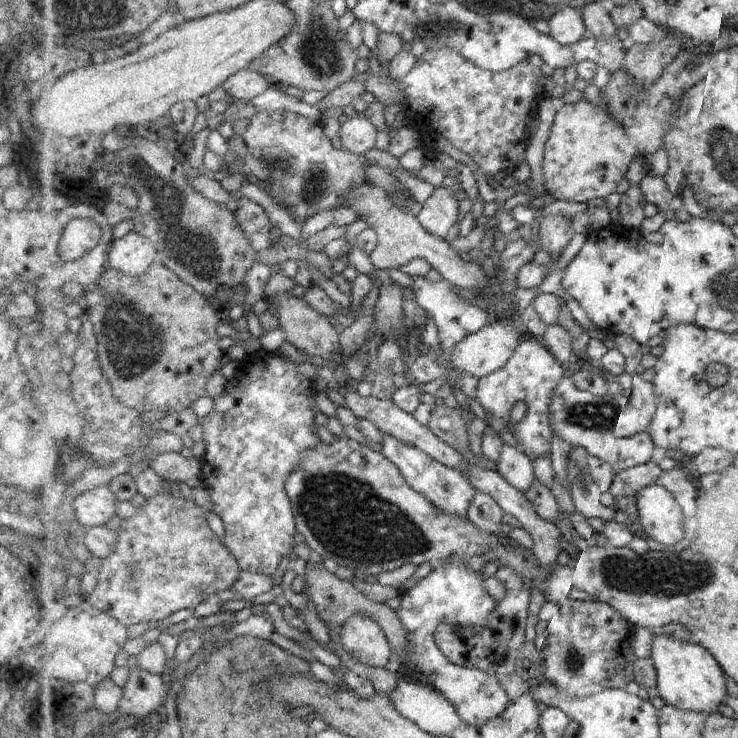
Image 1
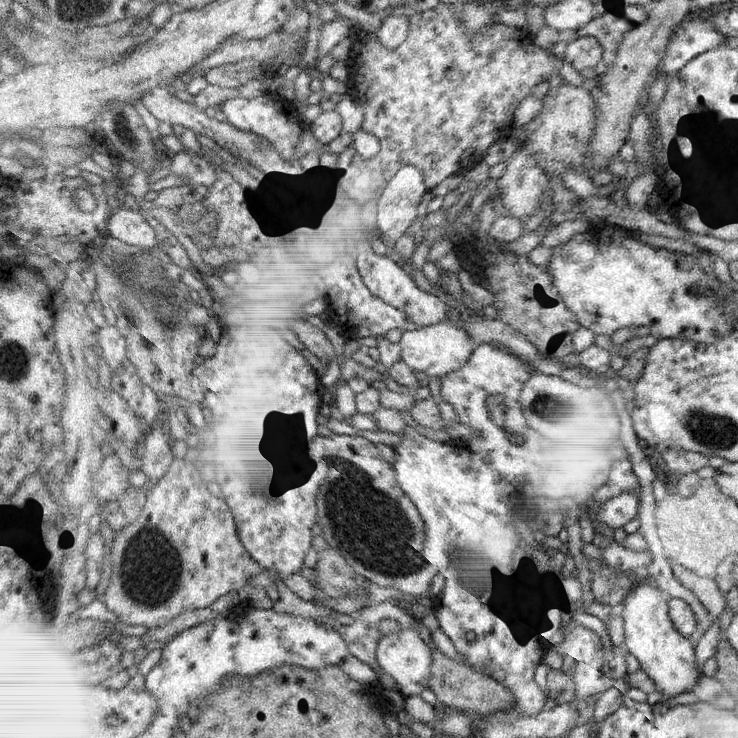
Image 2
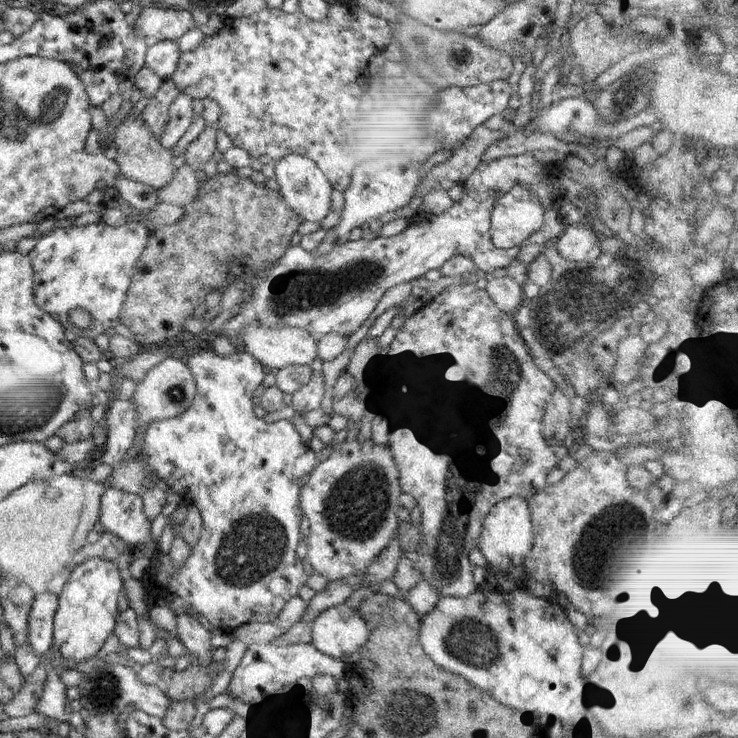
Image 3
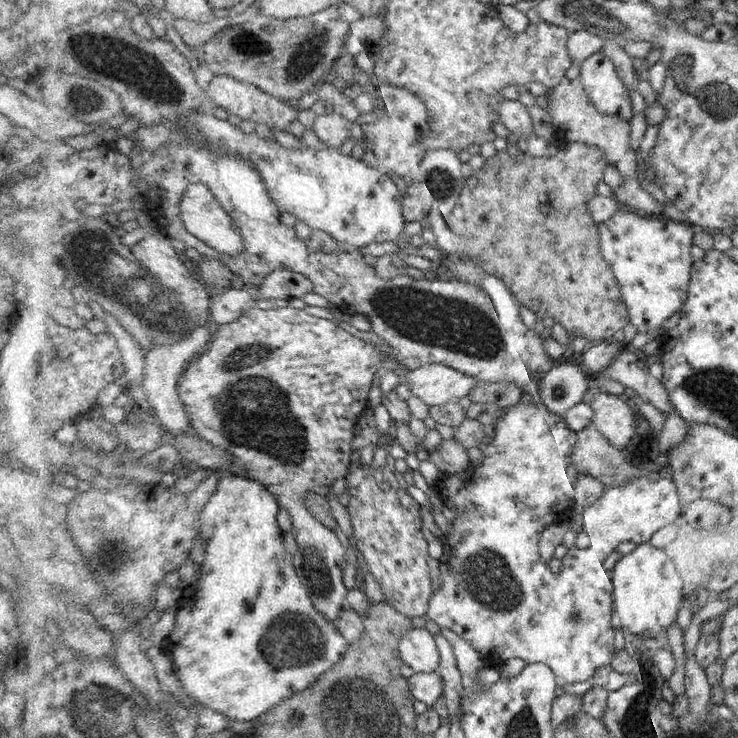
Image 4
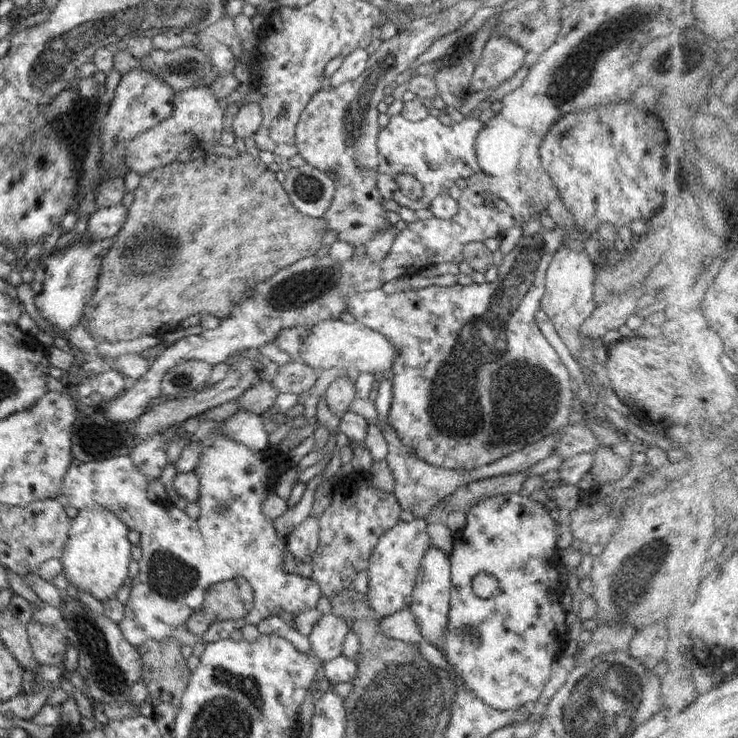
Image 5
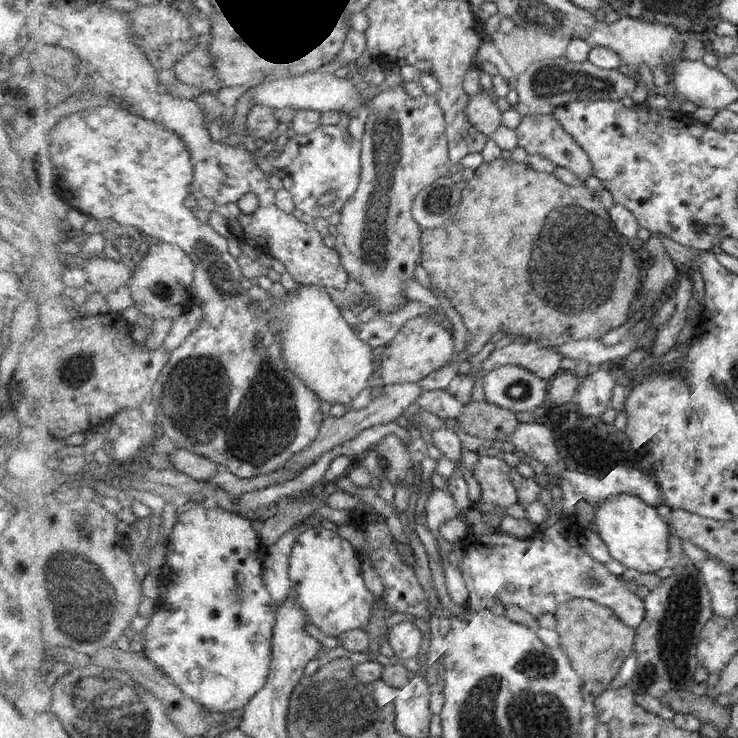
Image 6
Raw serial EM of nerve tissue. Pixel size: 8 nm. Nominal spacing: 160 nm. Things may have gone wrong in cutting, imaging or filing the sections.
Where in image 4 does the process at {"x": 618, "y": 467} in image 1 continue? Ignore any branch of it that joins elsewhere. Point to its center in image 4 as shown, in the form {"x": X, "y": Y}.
{"x": 499, "y": 596}

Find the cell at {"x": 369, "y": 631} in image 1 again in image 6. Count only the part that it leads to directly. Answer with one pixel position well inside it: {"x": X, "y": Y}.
{"x": 406, "y": 640}

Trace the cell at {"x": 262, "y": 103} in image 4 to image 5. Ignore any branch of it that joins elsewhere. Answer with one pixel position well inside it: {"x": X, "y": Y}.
{"x": 499, "y": 60}

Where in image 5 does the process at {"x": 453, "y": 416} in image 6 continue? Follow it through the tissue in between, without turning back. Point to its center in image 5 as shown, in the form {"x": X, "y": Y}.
{"x": 293, "y": 378}

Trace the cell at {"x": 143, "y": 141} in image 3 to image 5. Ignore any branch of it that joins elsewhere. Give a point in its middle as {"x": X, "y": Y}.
{"x": 220, "y": 252}

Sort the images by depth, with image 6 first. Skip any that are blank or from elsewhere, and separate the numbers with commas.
6, 5, 4, 3, 2, 1

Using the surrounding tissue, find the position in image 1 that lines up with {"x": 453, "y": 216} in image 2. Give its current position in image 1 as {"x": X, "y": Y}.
{"x": 497, "y": 223}

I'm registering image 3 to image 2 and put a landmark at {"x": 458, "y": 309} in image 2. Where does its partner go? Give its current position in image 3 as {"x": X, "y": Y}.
{"x": 232, "y": 299}

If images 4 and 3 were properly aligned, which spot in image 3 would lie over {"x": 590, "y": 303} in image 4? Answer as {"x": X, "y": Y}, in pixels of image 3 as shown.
{"x": 147, "y": 302}

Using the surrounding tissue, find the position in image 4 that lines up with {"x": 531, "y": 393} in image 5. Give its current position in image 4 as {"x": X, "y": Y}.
{"x": 212, "y": 389}

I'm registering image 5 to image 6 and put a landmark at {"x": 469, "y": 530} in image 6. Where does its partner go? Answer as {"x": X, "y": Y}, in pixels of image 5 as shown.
{"x": 250, "y": 518}

